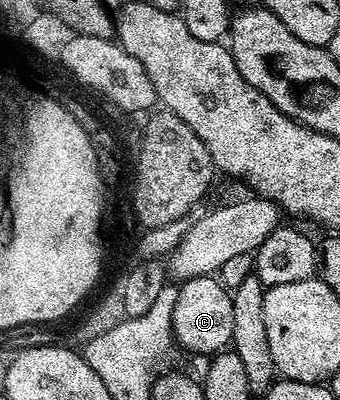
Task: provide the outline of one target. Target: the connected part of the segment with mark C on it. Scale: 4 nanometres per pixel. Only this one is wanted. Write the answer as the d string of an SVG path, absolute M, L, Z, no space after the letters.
M218 277L189 278L178 287L175 308L171 313L173 338L195 354L214 355L231 346L233 336L232 291Z

